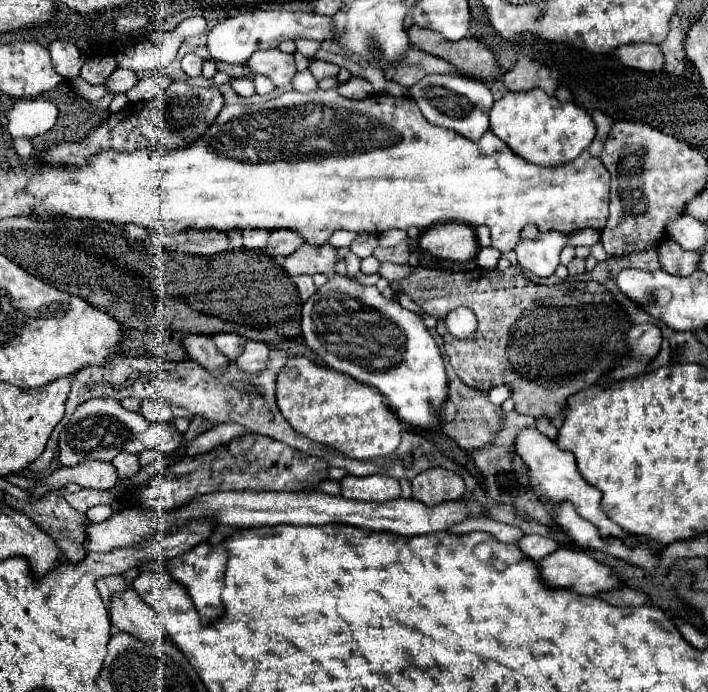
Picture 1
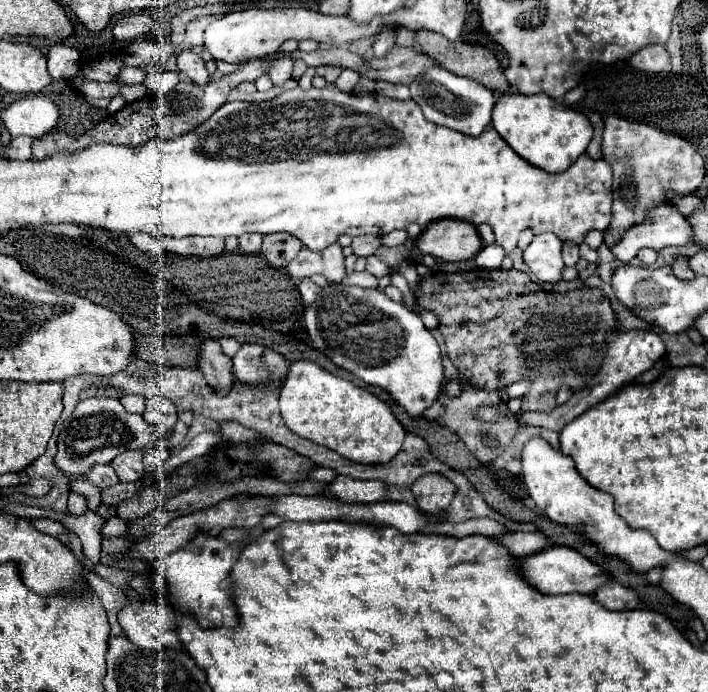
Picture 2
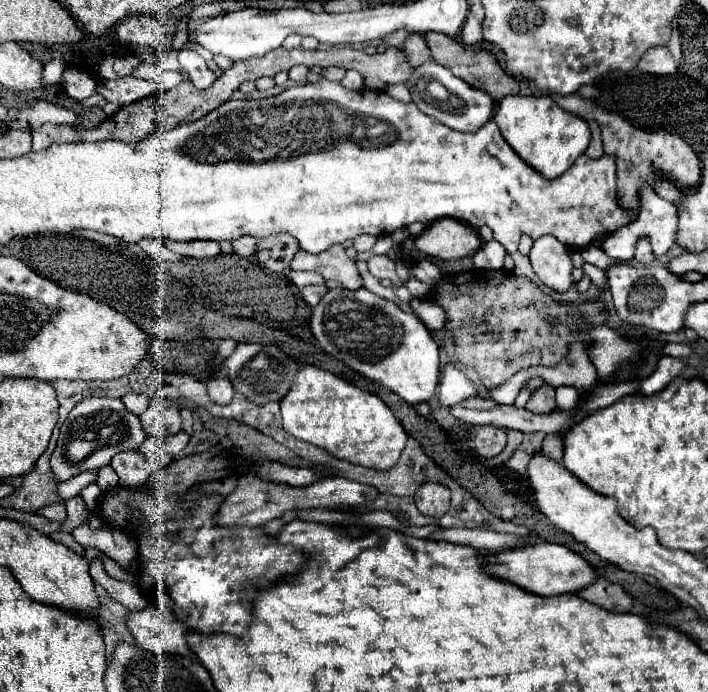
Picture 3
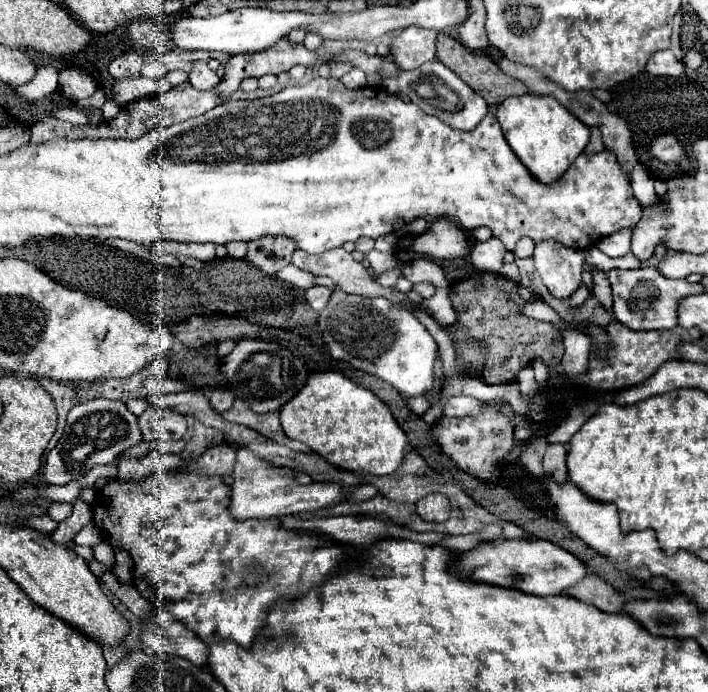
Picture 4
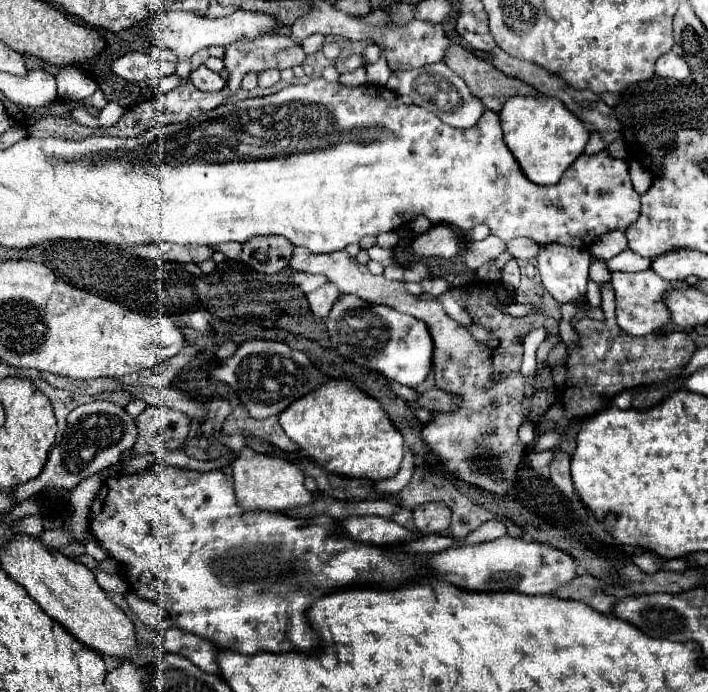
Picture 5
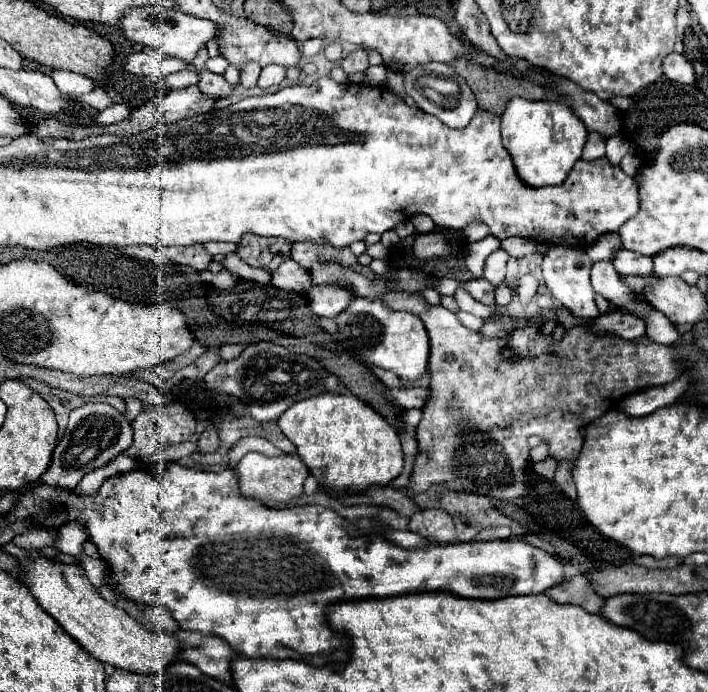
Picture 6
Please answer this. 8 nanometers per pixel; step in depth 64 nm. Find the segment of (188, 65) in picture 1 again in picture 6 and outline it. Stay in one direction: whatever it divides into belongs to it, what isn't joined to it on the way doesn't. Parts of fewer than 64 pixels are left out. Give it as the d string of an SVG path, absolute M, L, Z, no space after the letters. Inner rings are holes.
M200 70L198 88L200 88L202 94L206 94L210 98L228 98L228 96L232 96L232 86L224 80L224 76L208 72L208 70Z

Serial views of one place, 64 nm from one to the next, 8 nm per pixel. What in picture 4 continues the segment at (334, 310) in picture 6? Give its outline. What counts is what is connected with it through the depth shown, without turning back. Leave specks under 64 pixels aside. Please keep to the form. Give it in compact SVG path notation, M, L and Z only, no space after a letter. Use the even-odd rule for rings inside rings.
M312 286L312 288L306 290L306 302L318 314L320 314L320 310L324 310L324 306L328 304L328 298L330 296L332 296L332 290L330 288L324 288L324 286Z

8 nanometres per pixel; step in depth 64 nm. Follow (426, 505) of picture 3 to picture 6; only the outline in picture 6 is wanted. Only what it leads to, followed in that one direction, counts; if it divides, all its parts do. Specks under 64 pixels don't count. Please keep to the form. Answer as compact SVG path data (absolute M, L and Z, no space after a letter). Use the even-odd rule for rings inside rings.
M432 508L420 510L410 518L408 528L410 528L410 532L416 532L416 534L436 540L440 544L458 542L454 522L444 510L432 510Z

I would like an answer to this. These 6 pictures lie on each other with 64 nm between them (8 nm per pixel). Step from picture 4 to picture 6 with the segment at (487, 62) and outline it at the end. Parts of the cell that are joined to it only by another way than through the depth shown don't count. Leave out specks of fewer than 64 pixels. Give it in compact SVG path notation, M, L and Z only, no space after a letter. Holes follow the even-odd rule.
M458 58L452 66L472 88L474 96L478 98L478 108L494 112L498 116L504 114L504 106L508 106L514 96L526 100L546 100L546 90L534 82L512 78L500 74L498 70L486 70L464 58Z

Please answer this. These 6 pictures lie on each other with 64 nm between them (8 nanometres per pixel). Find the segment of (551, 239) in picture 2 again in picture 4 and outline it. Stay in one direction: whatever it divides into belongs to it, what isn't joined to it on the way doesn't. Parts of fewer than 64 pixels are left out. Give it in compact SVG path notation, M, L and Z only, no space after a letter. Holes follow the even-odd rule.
M544 240L536 244L534 264L554 298L570 298L582 286L582 270L584 270L584 254L582 250L562 246L556 240Z

